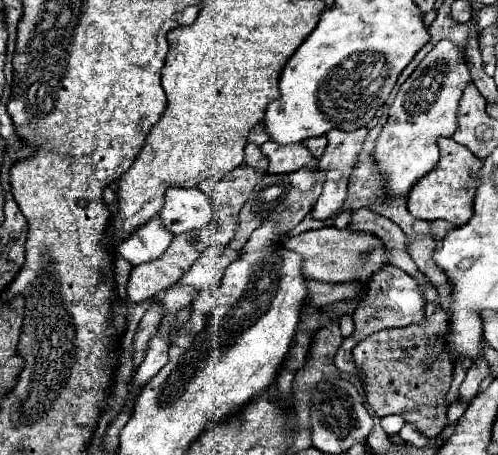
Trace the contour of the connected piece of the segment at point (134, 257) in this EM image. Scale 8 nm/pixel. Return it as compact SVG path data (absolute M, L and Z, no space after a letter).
M150 219L150 223L142 225L134 235L130 235L126 241L118 245L118 255L130 261L130 265L142 265L154 259L160 259L168 245L172 243L174 235L166 231L160 223L160 219Z

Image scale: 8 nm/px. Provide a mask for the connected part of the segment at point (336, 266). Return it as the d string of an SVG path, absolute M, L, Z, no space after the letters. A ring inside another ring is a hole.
M322 227L314 231L306 231L296 237L286 237L280 241L280 245L292 253L302 255L302 275L304 279L314 279L314 281L326 281L326 283L340 283L340 281L354 281L354 279L370 279L372 273L380 271L382 265L386 265L386 247L384 243L364 231L350 231L350 229L336 229L336 227ZM366 251L372 251L372 261L362 263L358 267L360 255Z

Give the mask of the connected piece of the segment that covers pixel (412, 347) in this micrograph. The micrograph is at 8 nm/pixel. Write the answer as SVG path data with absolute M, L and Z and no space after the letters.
M438 307L432 317L410 327L380 331L358 343L352 351L356 369L360 371L362 381L366 381L368 405L376 415L384 417L396 413L404 417L406 423L412 423L424 437L436 437L446 425L444 395L452 381L450 359L436 359L434 367L422 367L422 363L434 355L432 341L434 337L438 339L442 327L446 327L446 311Z

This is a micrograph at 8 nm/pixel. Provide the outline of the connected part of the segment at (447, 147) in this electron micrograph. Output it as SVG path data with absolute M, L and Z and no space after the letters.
M440 139L440 161L430 171L430 175L424 175L414 191L408 195L408 209L416 219L432 221L432 219L444 219L450 223L466 223L472 215L472 201L474 201L474 179L470 173L478 173L482 167L482 161L474 157L464 145L458 145L452 139Z

